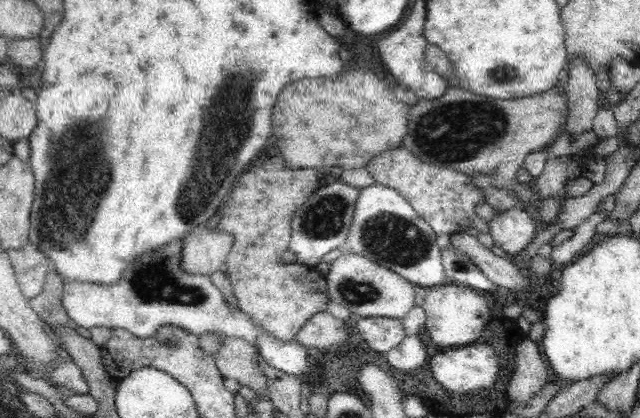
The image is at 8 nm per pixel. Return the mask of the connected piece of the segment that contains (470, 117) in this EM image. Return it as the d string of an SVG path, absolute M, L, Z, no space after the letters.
M567 65L551 89L517 100L492 99L471 91L447 89L439 99L421 100L410 109L408 133L401 145L428 164L451 168L473 178L479 175L492 176L493 187L506 188L528 200L530 211L527 212L531 217L538 213L543 225L548 226L560 212L561 195L586 195L593 184L581 175L569 180L558 195L542 199L533 190L519 186L514 174L524 165L524 157L529 152L541 149L560 137L561 126L568 117L566 90L569 81L570 69Z

